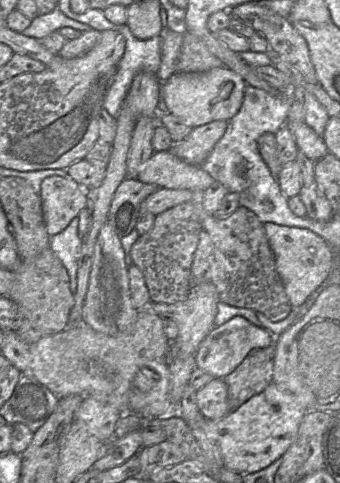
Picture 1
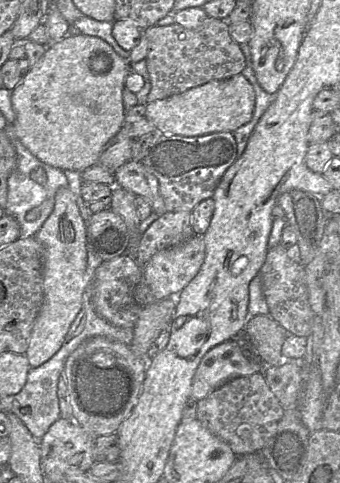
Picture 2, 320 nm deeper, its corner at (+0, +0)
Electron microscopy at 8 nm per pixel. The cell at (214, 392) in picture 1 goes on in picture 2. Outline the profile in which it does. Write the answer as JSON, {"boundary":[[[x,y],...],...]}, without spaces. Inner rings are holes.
{"boundary":[[[262,371],[231,379],[197,402],[197,419],[211,433],[225,441],[237,457],[261,451],[274,435],[284,413],[285,408],[271,391]]]}

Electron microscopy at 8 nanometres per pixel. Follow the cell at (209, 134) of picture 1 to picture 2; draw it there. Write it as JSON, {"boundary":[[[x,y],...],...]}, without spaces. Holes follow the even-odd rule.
{"boundary":[[[232,132],[193,137],[159,134],[141,162],[158,179],[167,211],[192,212],[201,201],[212,198],[225,171],[237,158],[237,143]]]}

